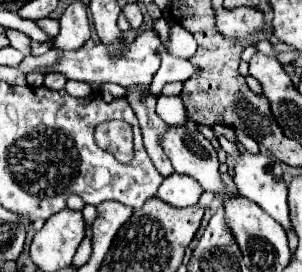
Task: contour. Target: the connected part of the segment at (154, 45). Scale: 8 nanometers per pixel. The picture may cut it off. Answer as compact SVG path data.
M146 28L132 42L124 44L124 52L120 52L120 56L112 56L108 52L108 48L104 48L104 44L96 44L92 50L80 48L74 52L64 52L56 66L40 68L40 72L46 74L46 72L56 70L56 72L62 72L70 80L86 80L86 82L94 82L94 84L116 82L120 86L138 86L142 90L148 90L152 76L160 68L160 60L162 60L160 46L162 46L162 40L160 40L158 32L154 28Z

